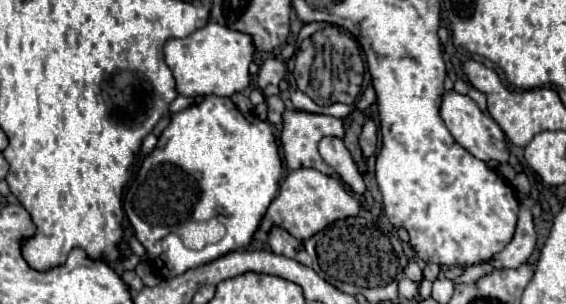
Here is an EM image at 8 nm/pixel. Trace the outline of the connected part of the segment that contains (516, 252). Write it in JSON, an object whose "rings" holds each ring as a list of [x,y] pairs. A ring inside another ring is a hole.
{"rings":[[[521,206],[521,210],[519,210],[519,222],[517,222],[517,230],[515,230],[513,240],[505,246],[505,250],[501,250],[499,254],[495,254],[491,258],[491,264],[497,270],[519,268],[533,254],[535,242],[537,242],[537,234],[535,234],[531,210],[527,206]]]}

